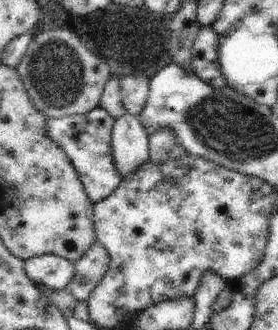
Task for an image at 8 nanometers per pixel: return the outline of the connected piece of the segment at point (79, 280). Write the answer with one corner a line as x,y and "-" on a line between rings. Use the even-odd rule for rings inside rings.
93,243
81,260
74,262
75,276
66,286
78,301
86,301
109,268
110,256
103,244

